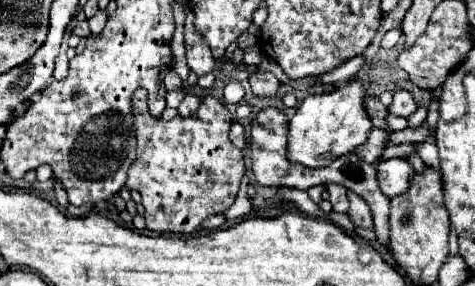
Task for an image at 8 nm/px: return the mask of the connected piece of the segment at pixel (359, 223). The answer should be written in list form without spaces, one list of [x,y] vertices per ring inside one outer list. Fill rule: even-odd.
[[[348,193],[350,199],[350,209],[348,209],[348,217],[352,219],[352,223],[356,227],[364,227],[364,229],[372,229],[372,215],[370,215],[370,207],[366,205],[366,201],[360,199],[360,195],[356,193]]]

